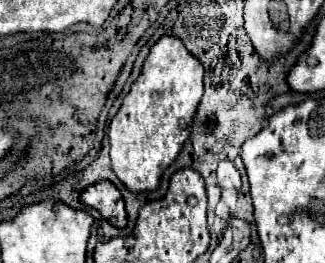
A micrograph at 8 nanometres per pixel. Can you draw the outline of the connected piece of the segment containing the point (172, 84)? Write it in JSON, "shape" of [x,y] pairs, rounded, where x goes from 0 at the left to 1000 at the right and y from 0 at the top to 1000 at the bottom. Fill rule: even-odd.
{"shape":[[[498,133],[468,171],[431,293],[400,331],[332,483],[345,650],[400,726],[480,719],[505,643],[554,582],[578,529],[591,430],[628,346],[622,293],[622,240],[566,179],[554,141]]]}

